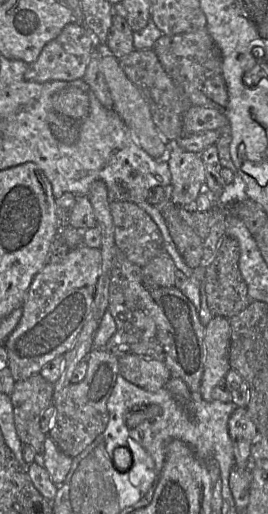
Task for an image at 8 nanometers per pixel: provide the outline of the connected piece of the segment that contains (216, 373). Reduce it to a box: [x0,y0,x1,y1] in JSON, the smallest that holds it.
[200,316,231,401]

